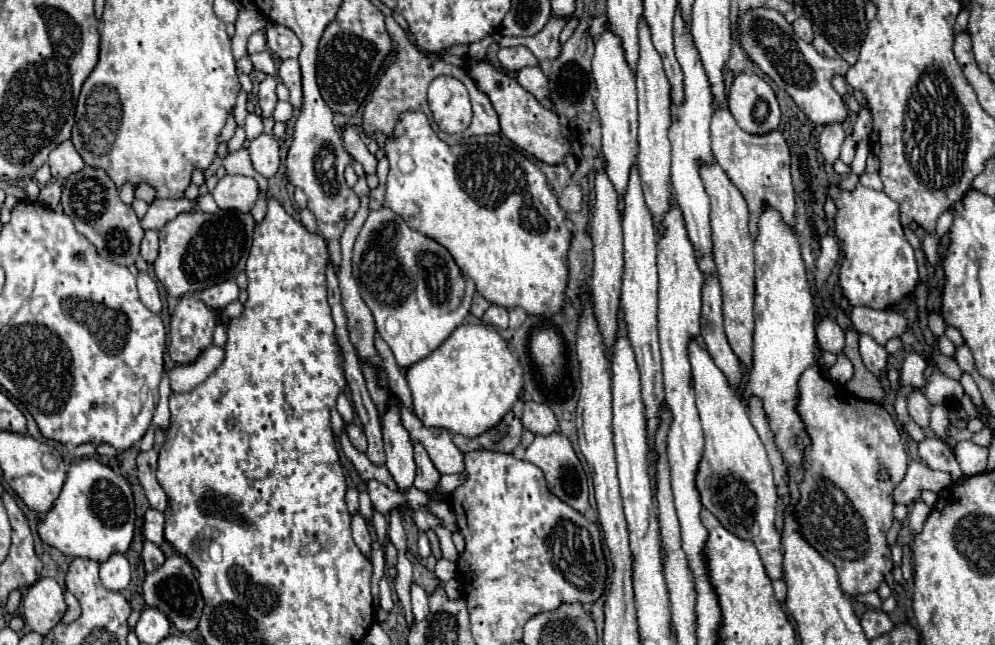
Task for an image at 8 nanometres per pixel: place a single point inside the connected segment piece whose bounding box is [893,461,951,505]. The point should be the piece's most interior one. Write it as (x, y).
(919, 477)

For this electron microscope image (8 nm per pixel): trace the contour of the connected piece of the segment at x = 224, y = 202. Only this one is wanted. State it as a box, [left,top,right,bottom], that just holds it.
[213,175,257,213]

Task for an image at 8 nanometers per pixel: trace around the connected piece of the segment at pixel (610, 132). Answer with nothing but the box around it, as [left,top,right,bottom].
[593,31,637,213]

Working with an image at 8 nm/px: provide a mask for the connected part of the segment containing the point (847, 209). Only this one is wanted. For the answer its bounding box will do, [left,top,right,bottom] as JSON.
[829,185,919,309]

